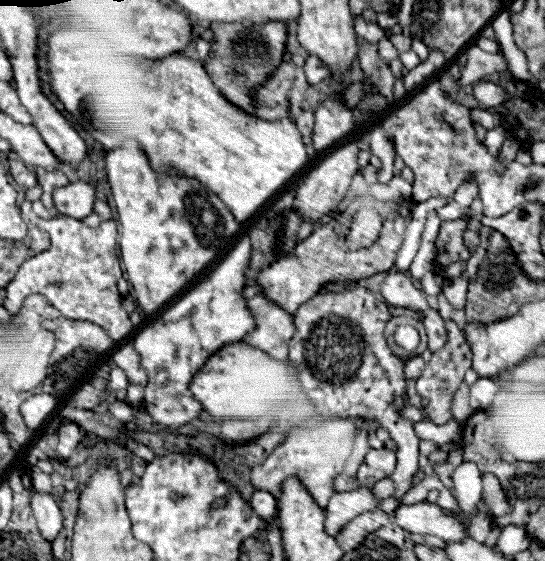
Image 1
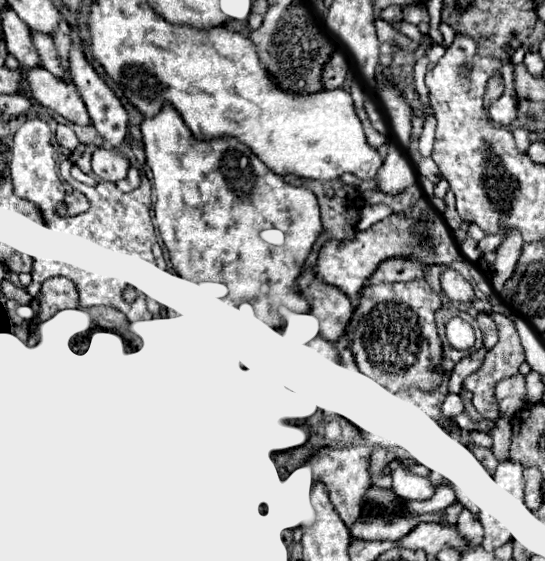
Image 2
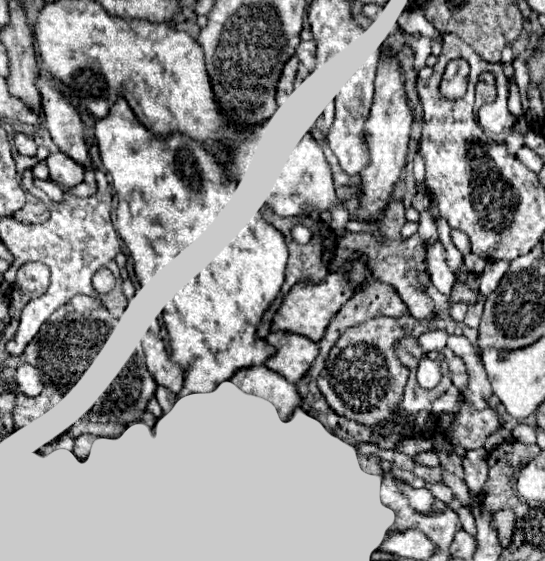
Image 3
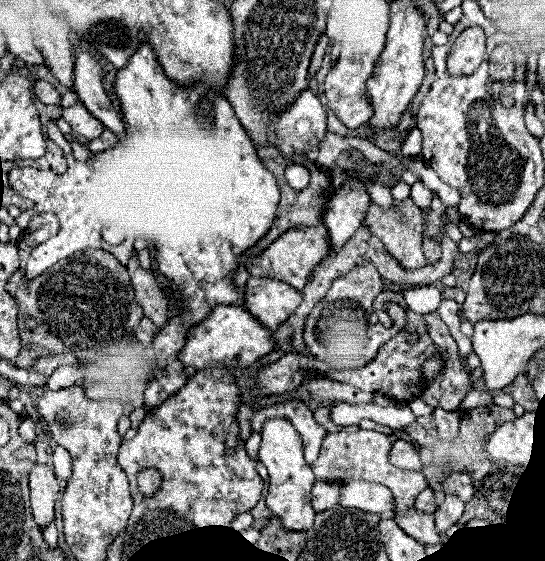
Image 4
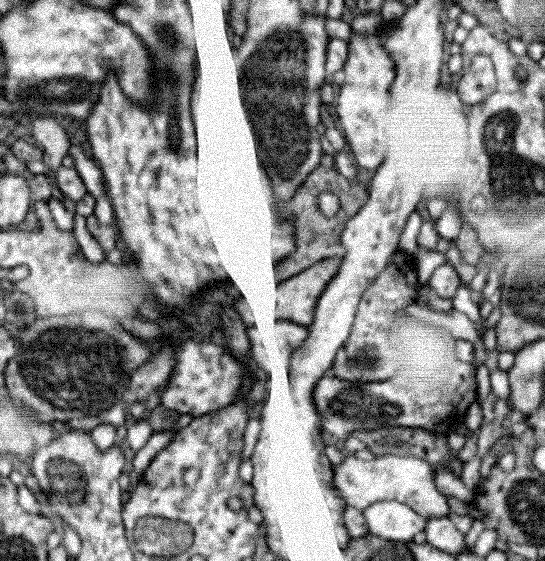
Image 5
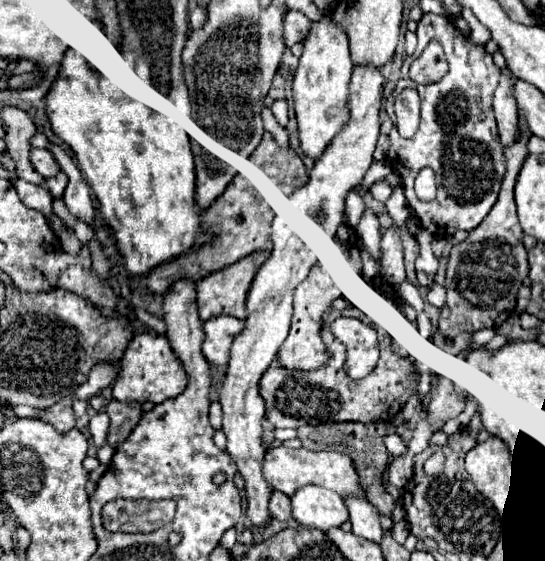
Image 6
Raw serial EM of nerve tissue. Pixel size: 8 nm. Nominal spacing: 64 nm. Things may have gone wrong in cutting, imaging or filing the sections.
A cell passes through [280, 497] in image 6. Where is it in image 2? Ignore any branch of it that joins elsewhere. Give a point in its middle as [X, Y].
[362, 555]

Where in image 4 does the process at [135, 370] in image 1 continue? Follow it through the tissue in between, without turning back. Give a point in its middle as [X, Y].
[150, 299]

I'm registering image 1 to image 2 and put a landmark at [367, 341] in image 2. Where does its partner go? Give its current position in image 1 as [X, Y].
[311, 357]

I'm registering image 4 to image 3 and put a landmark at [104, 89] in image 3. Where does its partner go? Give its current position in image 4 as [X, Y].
[132, 46]

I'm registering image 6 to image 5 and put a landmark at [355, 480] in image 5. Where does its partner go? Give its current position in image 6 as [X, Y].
[288, 470]

